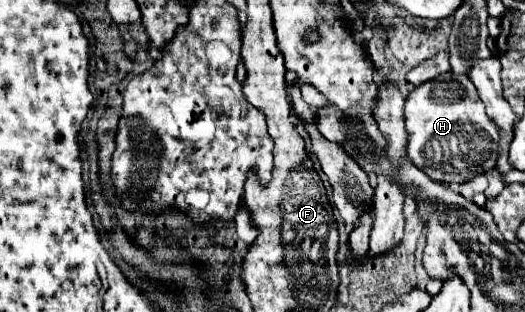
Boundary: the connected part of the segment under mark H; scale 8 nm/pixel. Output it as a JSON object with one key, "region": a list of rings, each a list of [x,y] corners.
{"region":[[[426,81],[418,85],[408,97],[406,97],[406,107],[404,107],[404,123],[408,131],[408,157],[412,163],[428,171],[432,169],[432,181],[438,183],[464,183],[470,181],[472,177],[486,173],[494,169],[496,157],[498,157],[498,127],[486,117],[484,103],[476,95],[466,97],[464,101],[460,99],[460,87],[454,81]]]}

